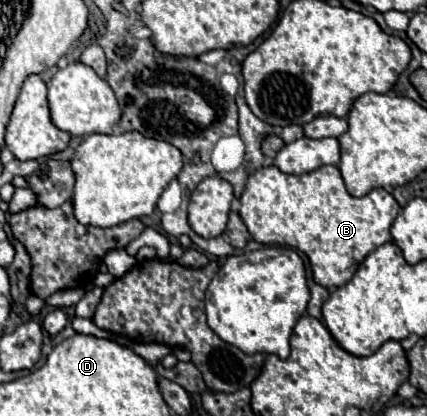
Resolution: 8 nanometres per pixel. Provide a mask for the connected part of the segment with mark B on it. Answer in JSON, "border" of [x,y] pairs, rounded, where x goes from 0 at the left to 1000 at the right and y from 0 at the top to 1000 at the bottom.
{"border":[[[646,399],[604,404],[595,418],[581,423],[562,486],[562,524],[571,529],[585,567],[609,587],[674,591],[712,606],[726,625],[735,678],[768,697],[810,683],[867,606],[918,577],[913,543],[937,510],[937,495],[923,481],[923,471],[895,452],[881,452],[848,476],[820,471],[806,452],[801,423],[787,399],[749,399],[735,413],[703,423],[665,418]]]}

